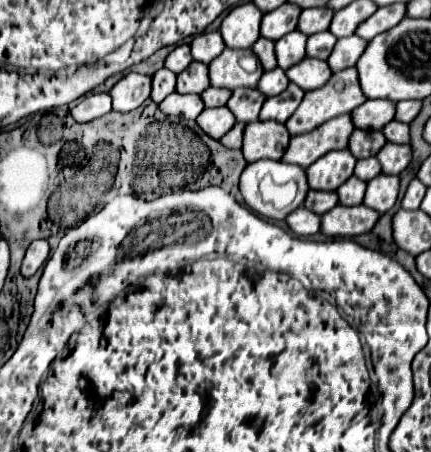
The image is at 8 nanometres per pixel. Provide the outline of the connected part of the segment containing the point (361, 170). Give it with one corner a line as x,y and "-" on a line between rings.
367,158
367,160
359,160
355,166
355,176
369,182
371,178
375,178
381,172
381,164
377,158

